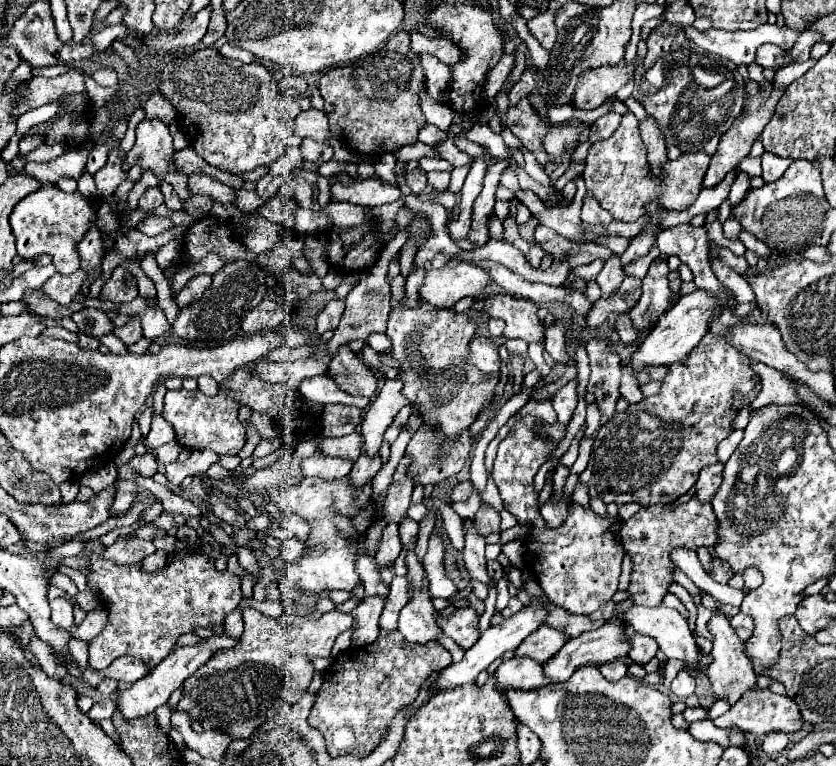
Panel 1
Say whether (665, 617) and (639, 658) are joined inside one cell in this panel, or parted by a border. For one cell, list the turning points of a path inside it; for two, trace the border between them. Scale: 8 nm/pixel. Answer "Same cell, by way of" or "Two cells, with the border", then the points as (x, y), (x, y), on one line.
Two cells, with the border (625, 625), (630, 625), (636, 632), (639, 632), (639, 635), (651, 636), (651, 639), (654, 639), (655, 643), (659, 644), (659, 649)

